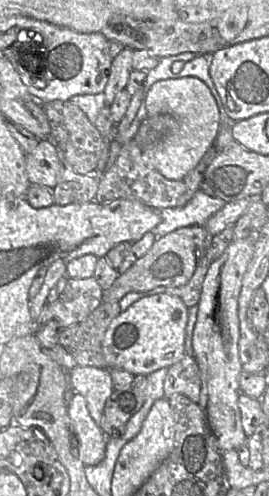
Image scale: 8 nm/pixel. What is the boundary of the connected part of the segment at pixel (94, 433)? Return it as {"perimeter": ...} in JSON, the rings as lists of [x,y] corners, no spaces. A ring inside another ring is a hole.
{"perimeter":[[[73,393],[68,404],[72,446],[74,439],[79,447],[77,456],[85,466],[95,466],[105,457],[107,436],[89,414],[85,398]]]}

